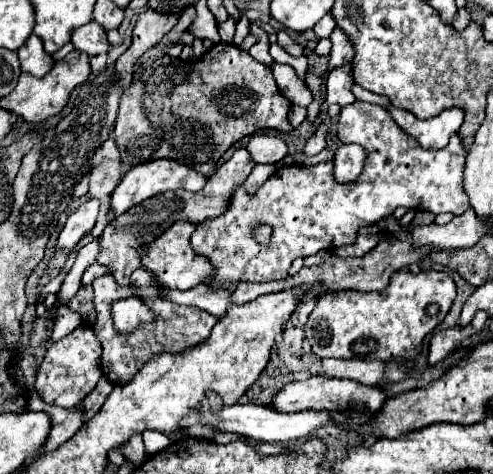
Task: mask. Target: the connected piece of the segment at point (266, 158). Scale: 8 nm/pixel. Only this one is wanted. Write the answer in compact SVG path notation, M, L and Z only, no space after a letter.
M268 134L252 136L246 150L250 152L256 164L276 164L288 154L286 142L278 136L268 136Z

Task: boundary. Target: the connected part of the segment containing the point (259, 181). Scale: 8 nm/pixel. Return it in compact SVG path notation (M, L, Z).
M256 166L256 168L252 170L252 174L246 178L246 188L248 188L248 192L254 192L258 186L262 186L262 184L272 176L274 170L276 170L274 166Z

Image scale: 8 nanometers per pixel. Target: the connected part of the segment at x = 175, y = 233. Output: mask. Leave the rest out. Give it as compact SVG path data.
M180 220L174 226L170 226L154 244L148 246L148 252L142 256L142 268L146 270L154 270L158 282L164 288L176 288L176 290L190 290L198 284L210 282L210 278L216 274L214 266L210 264L210 260L198 256L192 246L190 246L190 236L196 230L196 222L188 222L188 220Z

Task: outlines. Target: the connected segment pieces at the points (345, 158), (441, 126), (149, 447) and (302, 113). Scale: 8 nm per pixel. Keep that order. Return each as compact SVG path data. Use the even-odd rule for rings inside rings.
M340 144L334 152L334 178L340 184L354 182L366 162L366 150L358 144Z
M386 106L386 110L402 130L414 136L420 142L420 146L428 150L438 150L446 146L450 136L460 130L464 120L464 112L456 106L440 112L438 118L428 118L428 120L420 120L414 114L396 106Z
M146 430L142 433L145 450L148 454L154 455L170 446L168 437L160 432Z
M292 105L288 114L288 120L294 128L298 127L306 119L306 108Z

